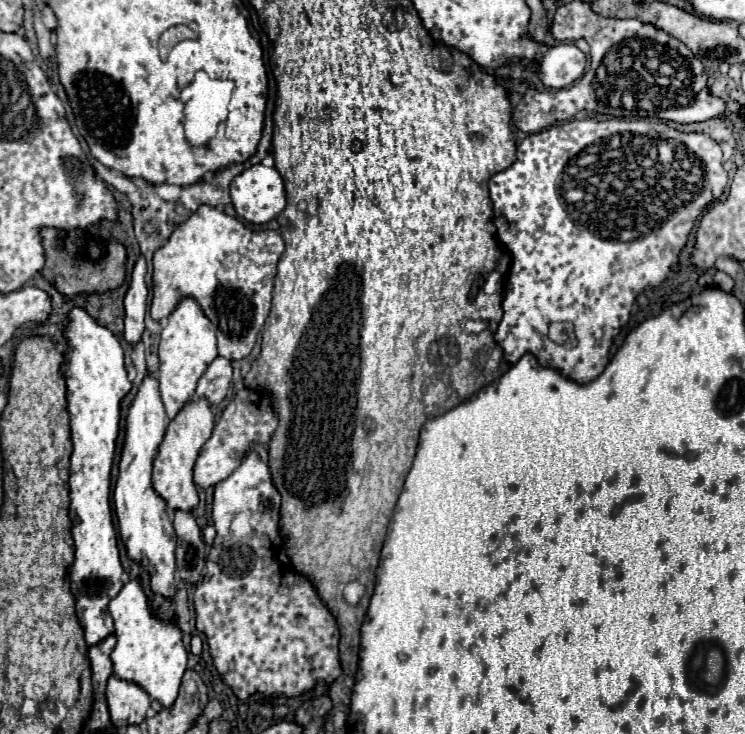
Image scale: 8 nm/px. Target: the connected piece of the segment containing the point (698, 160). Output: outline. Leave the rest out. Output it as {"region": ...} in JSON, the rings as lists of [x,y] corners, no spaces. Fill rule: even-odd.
{"region":[[[613,117],[609,120],[596,120],[595,118],[584,120],[568,120],[564,124],[556,124],[550,126],[542,132],[536,134],[528,134],[516,150],[516,162],[506,168],[504,172],[492,176],[492,180],[488,182],[490,188],[490,200],[494,206],[494,226],[496,226],[496,238],[498,242],[502,242],[506,246],[506,250],[512,256],[512,268],[508,274],[508,284],[504,284],[504,300],[502,300],[502,310],[504,316],[498,324],[496,330],[496,342],[500,344],[500,348],[504,350],[504,358],[510,364],[516,364],[524,352],[530,352],[536,356],[536,360],[540,362],[540,366],[544,368],[554,368],[558,370],[562,376],[578,382],[578,384],[586,384],[594,378],[598,378],[602,374],[602,370],[606,368],[608,360],[610,360],[610,346],[614,342],[614,338],[618,336],[620,328],[628,322],[630,318],[630,310],[632,304],[636,302],[638,294],[642,294],[646,288],[654,288],[658,290],[664,280],[670,276],[670,272],[674,272],[680,264],[680,252],[684,248],[684,244],[688,242],[688,236],[696,224],[696,220],[722,196],[726,182],[728,182],[728,174],[722,168],[722,150],[720,146],[712,140],[708,134],[698,134],[698,132],[680,132],[674,130],[666,124],[652,124],[652,122],[644,122],[644,120],[623,120],[625,118]],[[660,140],[670,140],[676,142],[680,146],[686,148],[686,156],[682,160],[678,160],[676,156],[672,160],[664,160],[658,152],[658,142]],[[550,322],[572,322],[574,324],[574,336],[576,336],[576,346],[574,348],[564,348],[564,346],[556,346],[550,338],[548,338],[548,324]]]}

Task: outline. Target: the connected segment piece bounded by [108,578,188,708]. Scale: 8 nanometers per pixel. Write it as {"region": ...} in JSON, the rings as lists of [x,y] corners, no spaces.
{"region":[[[132,578],[122,586],[120,594],[110,600],[108,610],[114,618],[114,634],[118,638],[118,644],[112,652],[114,674],[140,684],[150,694],[150,698],[158,700],[164,708],[170,708],[178,696],[180,680],[188,660],[188,652],[182,642],[182,630],[178,628],[176,620],[156,618],[138,578]]]}

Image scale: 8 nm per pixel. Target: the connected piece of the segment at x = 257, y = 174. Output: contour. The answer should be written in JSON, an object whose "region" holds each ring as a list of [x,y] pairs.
{"region":[[[254,164],[230,182],[230,198],[244,220],[264,224],[286,206],[284,180],[276,168]]]}

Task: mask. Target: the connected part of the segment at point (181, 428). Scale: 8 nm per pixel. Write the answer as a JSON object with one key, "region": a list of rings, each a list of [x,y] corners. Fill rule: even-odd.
{"region":[[[204,396],[192,398],[188,404],[182,406],[176,418],[170,420],[164,440],[158,446],[158,454],[154,458],[154,470],[152,470],[152,484],[156,492],[166,500],[170,510],[176,510],[176,508],[192,510],[198,504],[198,492],[192,480],[192,468],[200,448],[212,434],[212,426],[214,426],[214,412],[210,402]]]}

